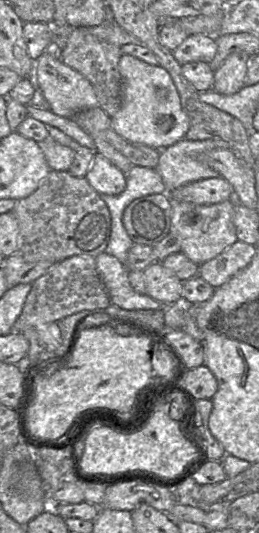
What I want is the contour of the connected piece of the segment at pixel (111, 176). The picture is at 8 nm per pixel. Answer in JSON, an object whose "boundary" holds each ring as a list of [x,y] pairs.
{"boundary":[[[95,154],[85,177],[98,194],[115,196],[126,188],[126,174],[98,154]]]}

